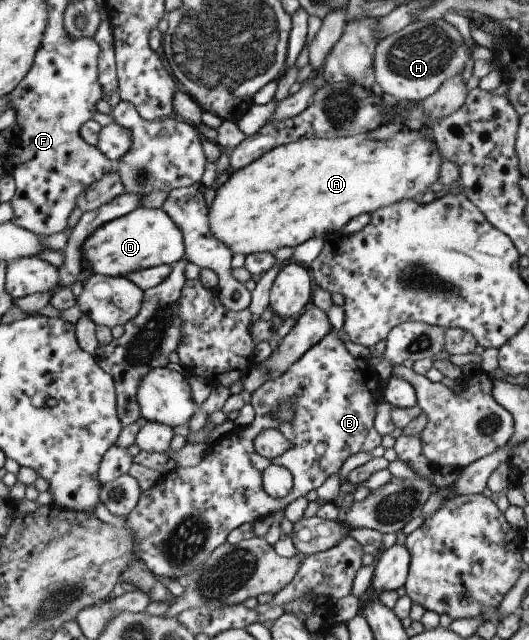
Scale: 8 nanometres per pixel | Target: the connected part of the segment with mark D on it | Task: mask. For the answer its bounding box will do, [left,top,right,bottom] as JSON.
[80,207,184,277]

